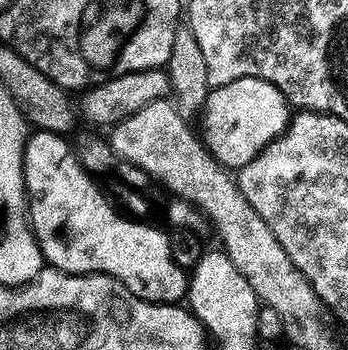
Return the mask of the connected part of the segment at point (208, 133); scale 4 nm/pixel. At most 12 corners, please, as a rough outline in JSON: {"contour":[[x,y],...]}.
{"contour":[[254,77],[210,88],[205,148],[236,171],[290,120],[279,87]]}

